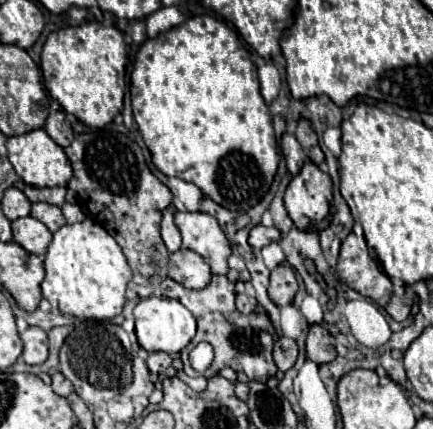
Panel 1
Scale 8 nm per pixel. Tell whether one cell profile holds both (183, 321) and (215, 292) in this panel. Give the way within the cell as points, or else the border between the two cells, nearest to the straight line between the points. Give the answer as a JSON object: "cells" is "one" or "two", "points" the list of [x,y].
{"cells":"two","points":[[159,294],[180,301],[197,321],[196,336],[185,349],[180,351],[178,356]]}

